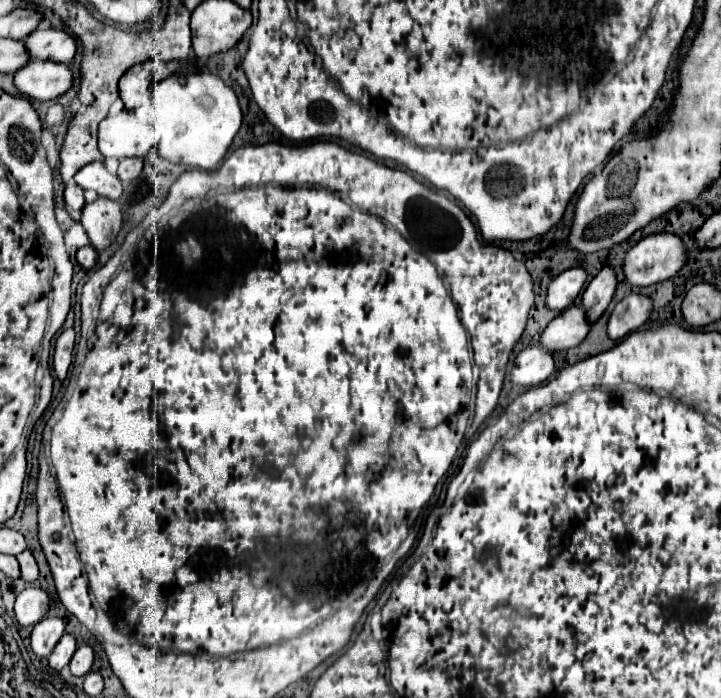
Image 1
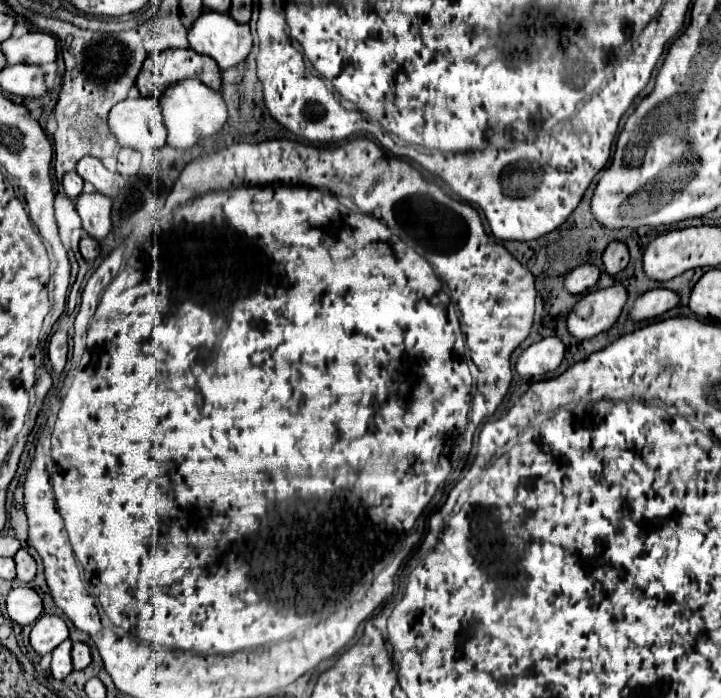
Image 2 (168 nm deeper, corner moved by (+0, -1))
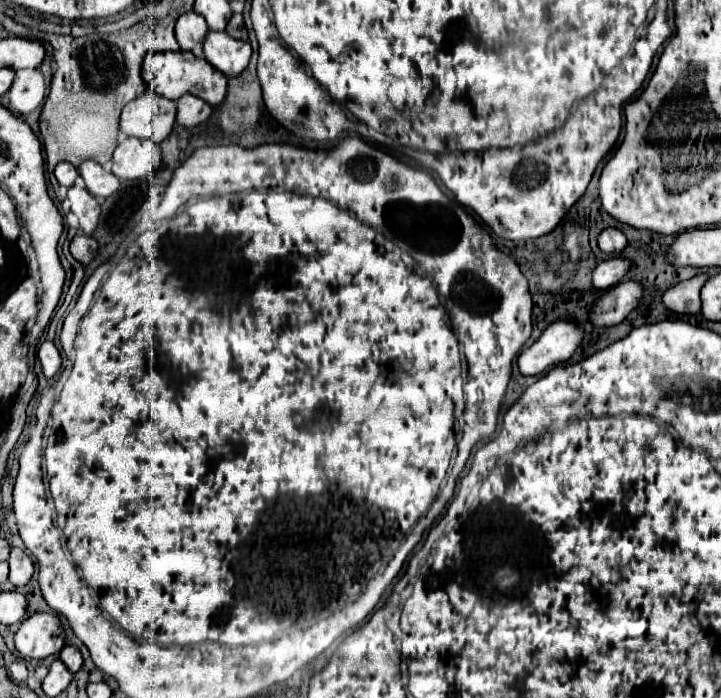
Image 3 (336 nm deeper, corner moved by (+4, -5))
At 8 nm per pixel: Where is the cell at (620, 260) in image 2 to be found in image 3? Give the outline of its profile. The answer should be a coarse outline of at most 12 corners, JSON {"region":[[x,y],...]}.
{"region":[[604,229],[598,245],[608,255],[620,255],[626,237],[618,229]]}

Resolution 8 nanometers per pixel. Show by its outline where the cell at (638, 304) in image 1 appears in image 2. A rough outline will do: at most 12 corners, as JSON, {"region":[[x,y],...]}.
{"region":[[652,289],[630,309],[634,321],[652,319],[678,307],[676,291]]}

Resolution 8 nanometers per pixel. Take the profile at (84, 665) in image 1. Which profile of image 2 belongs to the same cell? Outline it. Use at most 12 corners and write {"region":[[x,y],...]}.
{"region":[[86,643],[72,645],[76,671],[90,665],[90,649]]}

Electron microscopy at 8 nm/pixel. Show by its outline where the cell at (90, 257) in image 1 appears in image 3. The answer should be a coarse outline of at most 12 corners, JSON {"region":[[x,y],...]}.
{"region":[[76,235],[70,253],[82,265],[88,265],[98,251],[94,237]]}

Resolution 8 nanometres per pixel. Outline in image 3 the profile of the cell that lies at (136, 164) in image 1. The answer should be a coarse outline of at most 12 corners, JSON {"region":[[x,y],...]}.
{"region":[[126,137],[114,149],[112,173],[140,179],[160,165],[156,143]]}

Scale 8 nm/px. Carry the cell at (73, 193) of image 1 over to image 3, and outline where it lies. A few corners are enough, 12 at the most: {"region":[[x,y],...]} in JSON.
{"region":[[70,163],[56,165],[60,185],[72,187],[78,171]]}

